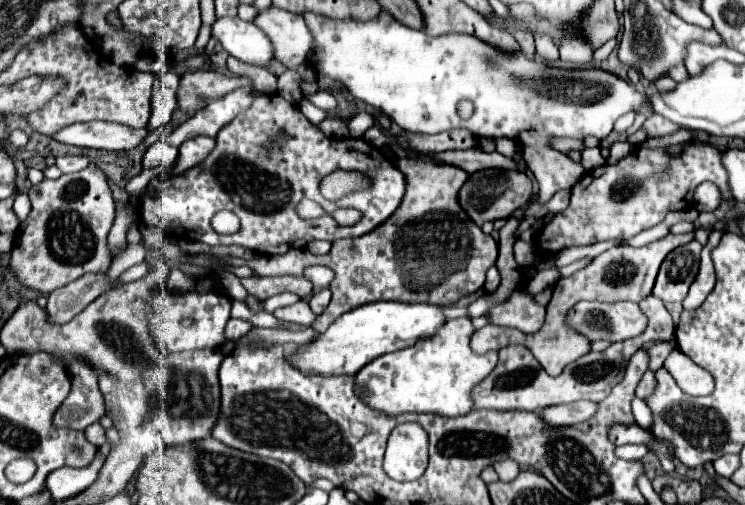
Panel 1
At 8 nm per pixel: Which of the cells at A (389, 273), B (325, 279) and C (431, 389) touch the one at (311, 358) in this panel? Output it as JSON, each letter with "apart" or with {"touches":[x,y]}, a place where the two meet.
{"A":{"touches":[377,301]},"B":"apart","C":{"touches":[401,349]}}

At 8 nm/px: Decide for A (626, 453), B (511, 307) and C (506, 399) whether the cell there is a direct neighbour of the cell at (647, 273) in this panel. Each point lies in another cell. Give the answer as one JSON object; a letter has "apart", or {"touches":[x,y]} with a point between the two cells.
{"A":"apart","B":{"touches":[519,329]},"C":{"touches":[538,360]}}

